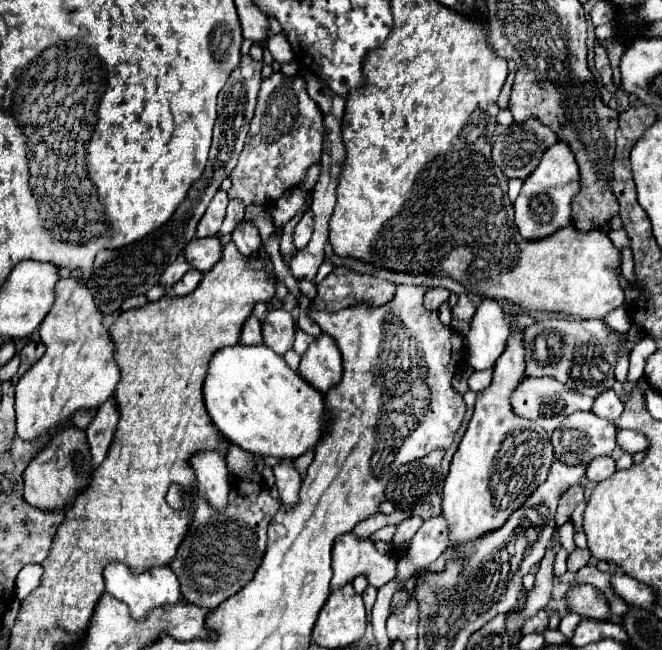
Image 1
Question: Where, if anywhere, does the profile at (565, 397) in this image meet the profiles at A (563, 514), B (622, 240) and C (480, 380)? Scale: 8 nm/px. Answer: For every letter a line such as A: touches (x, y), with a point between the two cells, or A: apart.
A: apart
B: apart
C: apart

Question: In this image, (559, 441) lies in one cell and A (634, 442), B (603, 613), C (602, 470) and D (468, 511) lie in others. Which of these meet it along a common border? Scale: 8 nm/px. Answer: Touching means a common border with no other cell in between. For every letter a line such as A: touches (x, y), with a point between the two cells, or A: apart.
A: touches (615, 437)
B: apart
C: touches (598, 457)
D: touches (551, 444)

